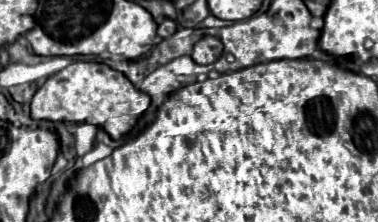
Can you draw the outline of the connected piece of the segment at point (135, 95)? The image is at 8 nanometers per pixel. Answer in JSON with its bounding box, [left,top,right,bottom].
[30,62,150,140]

